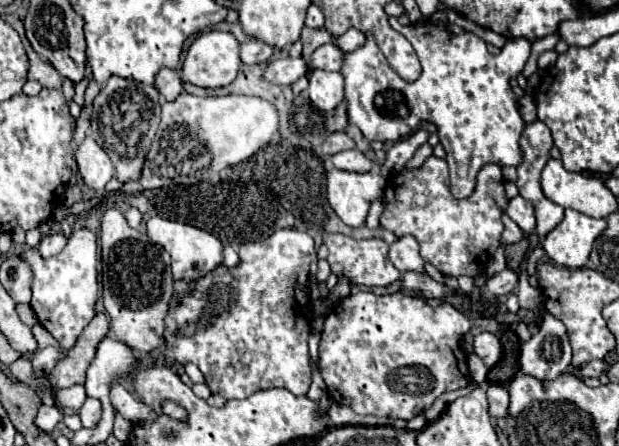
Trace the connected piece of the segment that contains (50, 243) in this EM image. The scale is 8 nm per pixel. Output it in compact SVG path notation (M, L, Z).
M51 233L51 235L47 235L47 237L41 239L41 243L39 243L37 249L39 249L41 257L53 257L55 253L59 253L59 251L65 247L65 243L67 243L65 235Z

